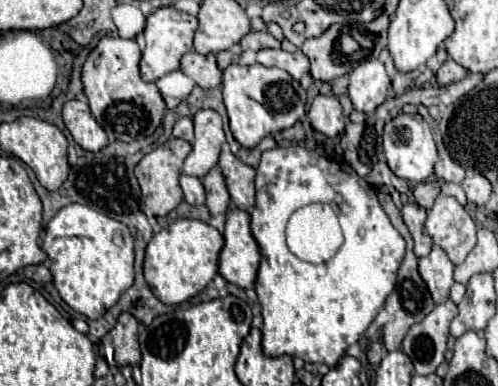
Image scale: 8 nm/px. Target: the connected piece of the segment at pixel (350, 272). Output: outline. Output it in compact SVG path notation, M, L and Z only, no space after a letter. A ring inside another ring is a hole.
M302 145L264 151L260 165L256 167L256 205L250 213L250 229L262 253L254 289L262 305L264 353L268 357L290 355L300 357L308 363L326 363L328 367L334 367L346 353L346 349L360 339L360 335L368 329L378 311L384 307L386 297L396 285L396 271L404 257L404 239L392 227L390 219L380 207L374 187L366 179L358 177L358 173L354 173L350 165L330 161ZM308 203L328 203L336 211L342 227L344 245L340 247L336 257L324 265L308 265L304 261L298 261L288 251L284 241L284 227L290 215L298 207Z

